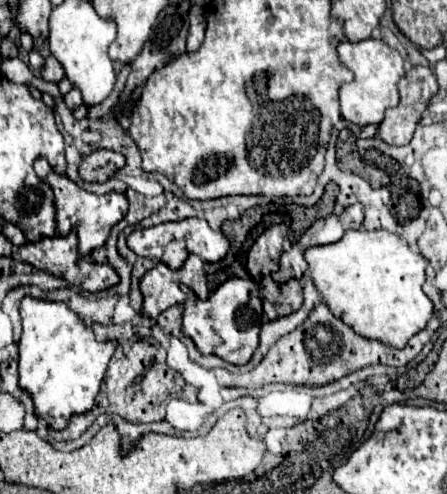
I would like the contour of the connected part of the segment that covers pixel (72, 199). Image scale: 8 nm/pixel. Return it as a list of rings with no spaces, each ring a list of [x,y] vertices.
[[[48,170],[44,174],[44,180],[52,186],[54,190],[54,202],[56,202],[56,224],[58,220],[64,220],[64,224],[72,224],[72,228],[76,228],[78,232],[78,252],[80,256],[88,256],[92,250],[100,248],[106,240],[108,240],[108,234],[110,234],[110,228],[114,224],[118,224],[124,214],[118,206],[114,206],[110,202],[110,196],[117,196],[124,202],[124,205],[128,206],[128,200],[124,194],[110,192],[106,196],[96,196],[92,192],[86,192],[82,190],[76,182],[72,182],[66,174],[56,174],[54,170]]]

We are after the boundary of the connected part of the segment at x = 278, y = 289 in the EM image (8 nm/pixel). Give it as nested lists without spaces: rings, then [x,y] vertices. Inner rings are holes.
[[[266,280],[260,288],[260,300],[268,318],[276,320],[296,312],[302,306],[302,286],[298,280],[290,280],[286,284],[274,284],[272,280]]]

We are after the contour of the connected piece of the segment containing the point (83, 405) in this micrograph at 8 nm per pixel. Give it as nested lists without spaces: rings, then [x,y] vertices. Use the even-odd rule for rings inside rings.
[[[26,296],[20,304],[20,316],[22,316],[20,366],[18,366],[20,388],[32,396],[34,414],[38,418],[42,418],[52,430],[64,430],[72,416],[90,412],[94,408],[94,400],[100,392],[108,360],[116,350],[116,342],[96,342],[92,328],[84,326],[84,322],[62,302],[32,300]]]

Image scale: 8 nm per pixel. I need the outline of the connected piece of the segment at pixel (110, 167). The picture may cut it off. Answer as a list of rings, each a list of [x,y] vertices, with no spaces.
[[[94,150],[80,164],[80,178],[86,182],[106,182],[126,166],[126,158],[114,150]]]

